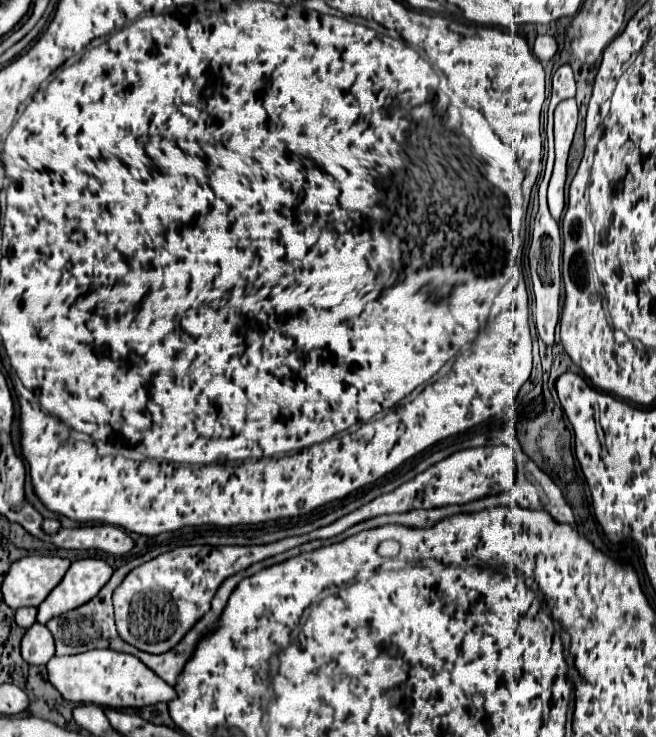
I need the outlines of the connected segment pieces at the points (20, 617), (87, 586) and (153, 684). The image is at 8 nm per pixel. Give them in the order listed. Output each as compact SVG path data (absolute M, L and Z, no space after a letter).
M18 608L16 610L16 624L20 628L30 628L36 622L36 608Z
M100 558L72 562L60 586L56 586L56 590L38 606L38 620L46 624L50 618L86 604L104 588L112 572L112 566Z
M88 650L74 656L54 656L48 664L48 680L70 702L76 704L100 704L110 708L142 708L156 702L168 702L176 698L174 688L160 682L148 666L136 660L132 654L114 650Z

